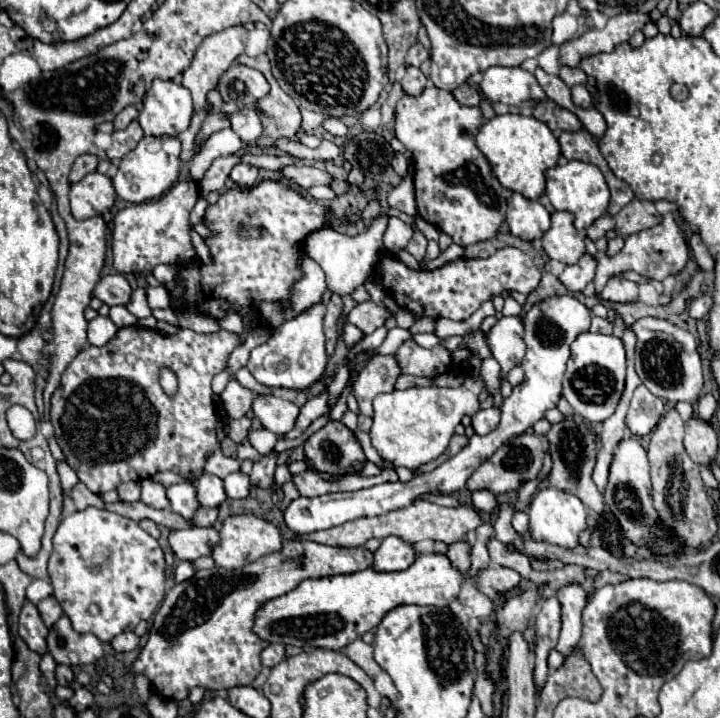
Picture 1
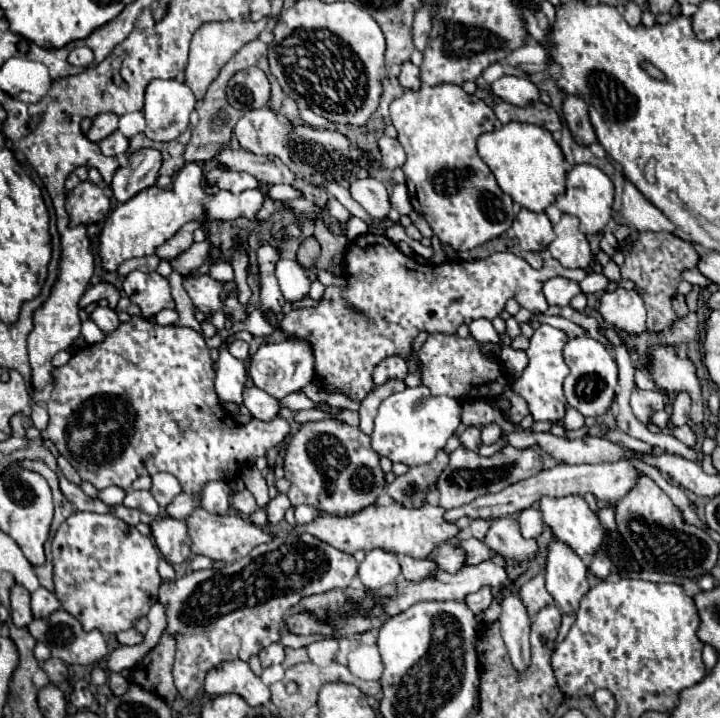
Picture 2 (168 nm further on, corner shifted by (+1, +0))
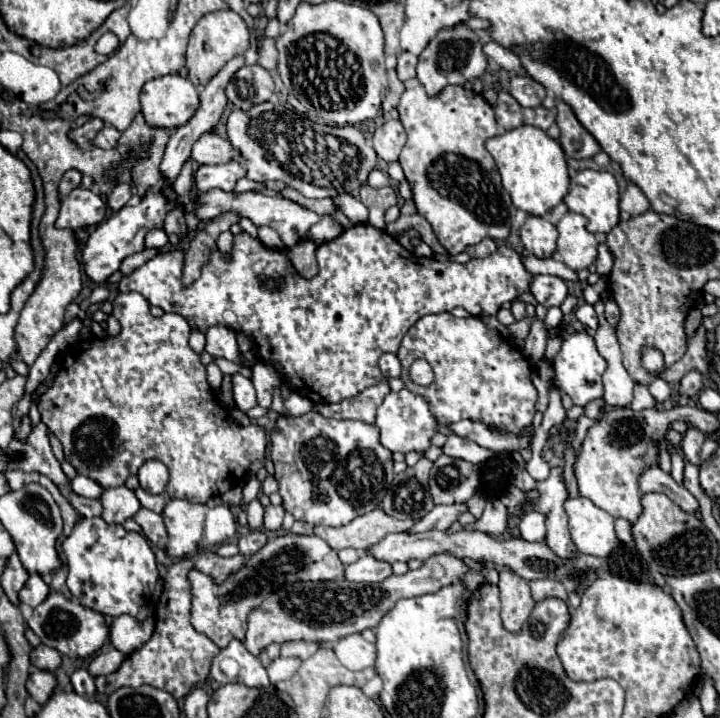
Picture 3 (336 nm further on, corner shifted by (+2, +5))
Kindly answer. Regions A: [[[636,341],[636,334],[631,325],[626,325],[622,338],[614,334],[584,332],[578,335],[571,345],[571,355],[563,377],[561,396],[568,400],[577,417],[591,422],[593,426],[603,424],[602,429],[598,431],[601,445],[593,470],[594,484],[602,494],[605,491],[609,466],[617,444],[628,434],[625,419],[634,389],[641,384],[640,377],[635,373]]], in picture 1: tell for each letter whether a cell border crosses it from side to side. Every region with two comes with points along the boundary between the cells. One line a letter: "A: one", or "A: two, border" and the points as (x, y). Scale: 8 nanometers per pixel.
A: two, border (622, 338), (626, 356), (623, 392), (614, 411), (603, 423)

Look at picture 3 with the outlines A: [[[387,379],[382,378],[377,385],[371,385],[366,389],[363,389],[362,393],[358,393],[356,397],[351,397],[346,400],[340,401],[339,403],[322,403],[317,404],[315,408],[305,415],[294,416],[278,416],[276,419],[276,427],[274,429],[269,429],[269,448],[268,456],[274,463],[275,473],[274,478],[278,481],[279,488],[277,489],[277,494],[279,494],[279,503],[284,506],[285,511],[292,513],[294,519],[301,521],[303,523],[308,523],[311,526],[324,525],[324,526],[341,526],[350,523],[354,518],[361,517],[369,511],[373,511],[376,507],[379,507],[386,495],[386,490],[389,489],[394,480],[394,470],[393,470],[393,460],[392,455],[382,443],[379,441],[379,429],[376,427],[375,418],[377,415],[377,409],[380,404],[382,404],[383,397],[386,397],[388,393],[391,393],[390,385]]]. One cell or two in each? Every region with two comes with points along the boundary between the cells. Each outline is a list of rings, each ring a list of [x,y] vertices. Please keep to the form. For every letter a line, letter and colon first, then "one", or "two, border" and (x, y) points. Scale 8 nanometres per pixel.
A: two, border (314, 408), (328, 417), (356, 419), (374, 424)

